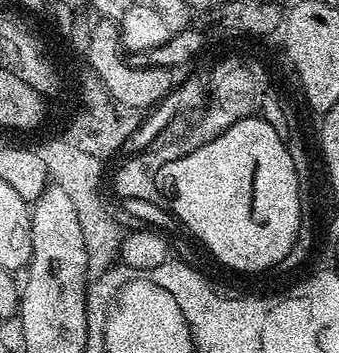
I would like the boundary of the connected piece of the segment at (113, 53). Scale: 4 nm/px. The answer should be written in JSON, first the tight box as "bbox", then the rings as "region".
{"bbox":[84,18,172,110],"region":[[[98,18],[91,26],[91,38],[84,49],[84,55],[90,65],[89,71],[94,72],[100,78],[100,82],[109,90],[110,99],[115,105],[126,110],[139,110],[146,108],[150,110],[165,99],[172,91],[170,85],[171,69],[161,66],[149,66],[150,68],[137,68],[134,64],[129,64],[124,57],[121,34],[119,32],[117,19]]]}

